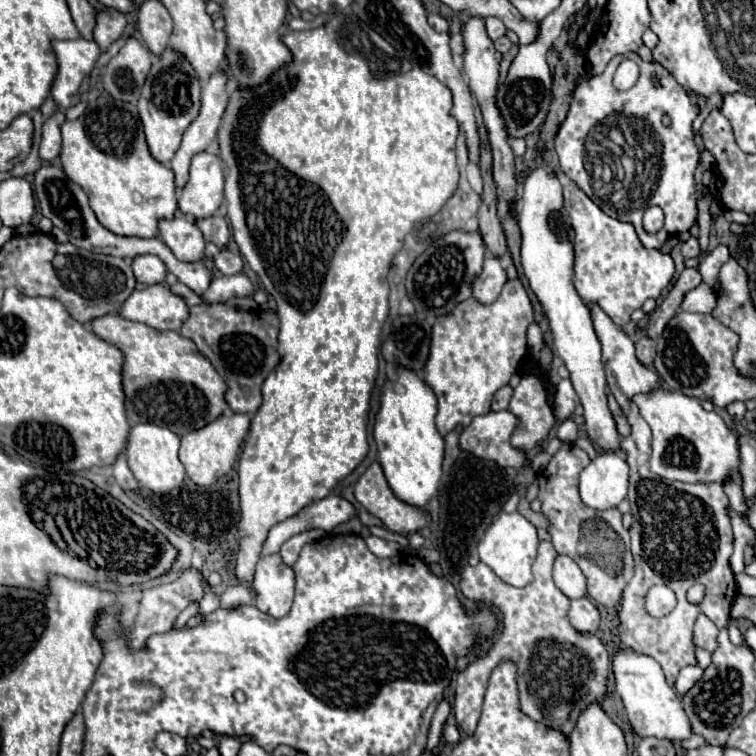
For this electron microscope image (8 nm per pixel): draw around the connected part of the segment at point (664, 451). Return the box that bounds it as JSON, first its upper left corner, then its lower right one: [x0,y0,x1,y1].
[632,387,740,483]

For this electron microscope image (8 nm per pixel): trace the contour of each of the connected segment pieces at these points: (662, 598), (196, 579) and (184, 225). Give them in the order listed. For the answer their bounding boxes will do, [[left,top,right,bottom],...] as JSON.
[[646,585,676,617],[128,569,202,649],[160,209,204,263]]

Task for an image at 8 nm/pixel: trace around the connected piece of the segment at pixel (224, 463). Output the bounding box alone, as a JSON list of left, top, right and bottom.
[178,413,250,487]

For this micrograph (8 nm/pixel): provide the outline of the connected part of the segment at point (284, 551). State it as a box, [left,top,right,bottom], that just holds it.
[280,531,324,565]

